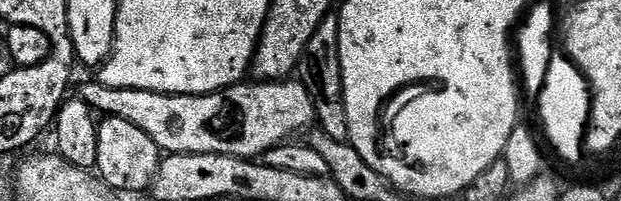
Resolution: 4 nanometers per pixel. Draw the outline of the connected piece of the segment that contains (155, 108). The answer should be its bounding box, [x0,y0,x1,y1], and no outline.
[80,81,315,160]

